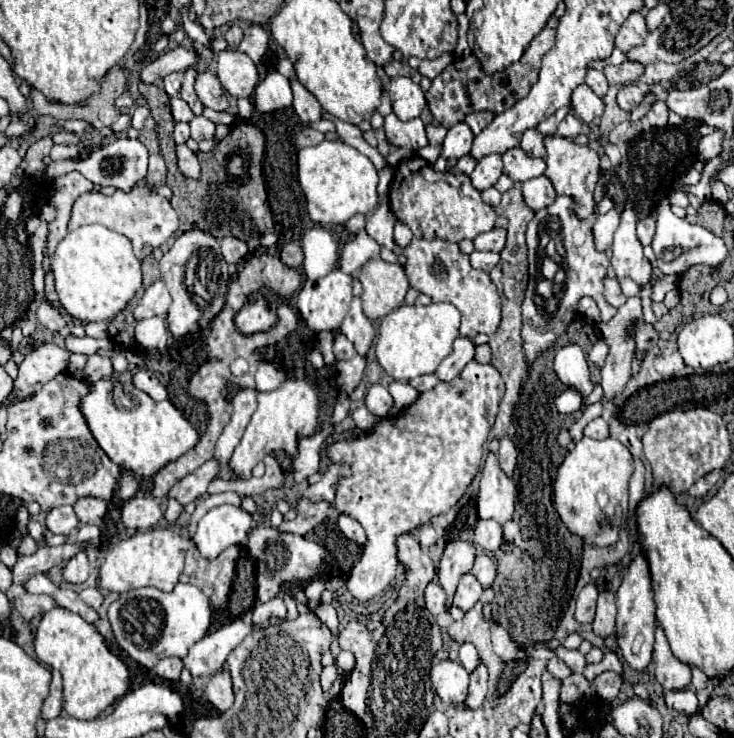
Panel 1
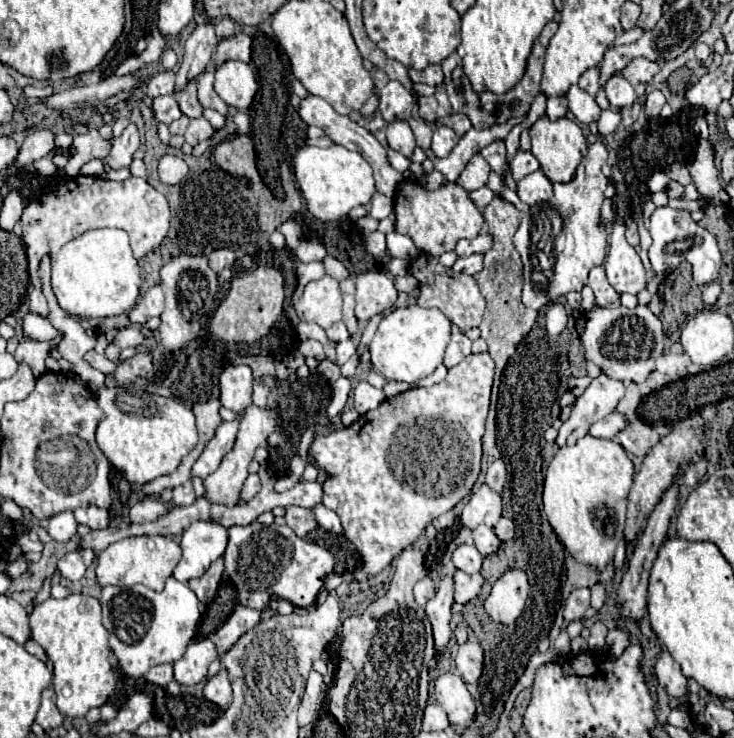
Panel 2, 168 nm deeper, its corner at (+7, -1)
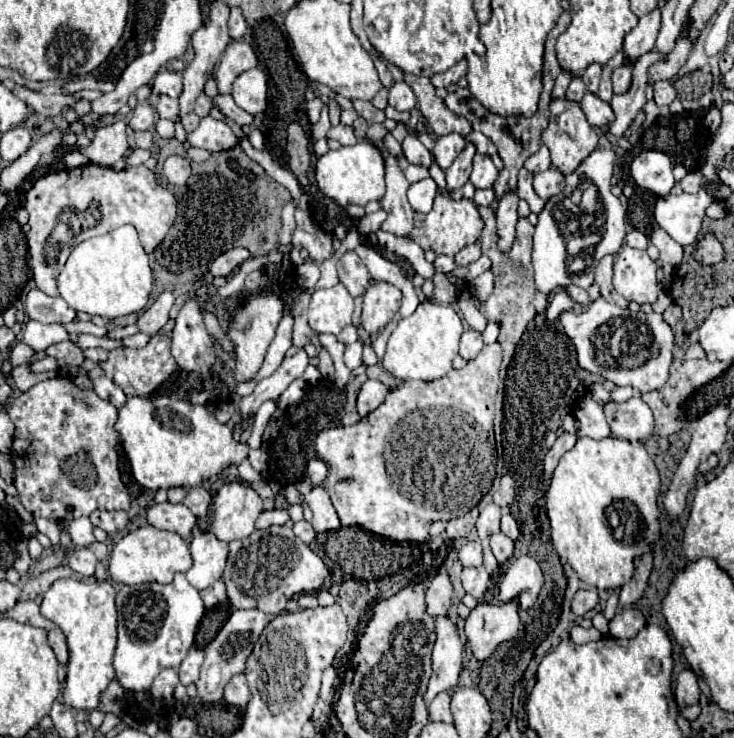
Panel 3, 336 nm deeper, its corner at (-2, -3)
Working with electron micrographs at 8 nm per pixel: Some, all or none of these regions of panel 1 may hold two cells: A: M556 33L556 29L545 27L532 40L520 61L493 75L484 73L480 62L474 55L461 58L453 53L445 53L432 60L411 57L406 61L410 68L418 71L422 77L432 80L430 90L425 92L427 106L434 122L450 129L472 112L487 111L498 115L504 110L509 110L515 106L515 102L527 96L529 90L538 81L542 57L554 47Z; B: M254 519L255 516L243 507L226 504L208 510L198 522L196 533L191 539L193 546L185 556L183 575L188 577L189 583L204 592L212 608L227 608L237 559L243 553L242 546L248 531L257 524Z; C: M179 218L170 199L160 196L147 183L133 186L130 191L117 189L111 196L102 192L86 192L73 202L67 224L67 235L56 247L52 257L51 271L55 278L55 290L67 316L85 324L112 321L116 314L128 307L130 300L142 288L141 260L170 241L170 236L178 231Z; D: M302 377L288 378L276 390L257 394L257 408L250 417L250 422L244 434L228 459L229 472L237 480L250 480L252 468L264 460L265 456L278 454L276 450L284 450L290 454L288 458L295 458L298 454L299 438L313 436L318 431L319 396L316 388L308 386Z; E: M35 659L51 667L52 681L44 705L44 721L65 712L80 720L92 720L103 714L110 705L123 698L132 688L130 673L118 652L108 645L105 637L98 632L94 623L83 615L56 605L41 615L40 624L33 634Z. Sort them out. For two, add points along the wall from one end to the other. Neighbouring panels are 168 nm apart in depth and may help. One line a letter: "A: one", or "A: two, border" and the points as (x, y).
A: two, border (455, 56), (452, 62), (432, 80)
B: two, border (193, 545), (205, 558), (215, 558), (230, 545), (235, 544), (241, 548)
C: two, border (67, 233), (81, 225), (103, 224), (122, 233), (131, 242), (134, 254), (140, 261)
D: one
E: two, border (51, 669), (56, 668), (62, 678), (62, 697), (64, 700), (62, 709), (64, 711)

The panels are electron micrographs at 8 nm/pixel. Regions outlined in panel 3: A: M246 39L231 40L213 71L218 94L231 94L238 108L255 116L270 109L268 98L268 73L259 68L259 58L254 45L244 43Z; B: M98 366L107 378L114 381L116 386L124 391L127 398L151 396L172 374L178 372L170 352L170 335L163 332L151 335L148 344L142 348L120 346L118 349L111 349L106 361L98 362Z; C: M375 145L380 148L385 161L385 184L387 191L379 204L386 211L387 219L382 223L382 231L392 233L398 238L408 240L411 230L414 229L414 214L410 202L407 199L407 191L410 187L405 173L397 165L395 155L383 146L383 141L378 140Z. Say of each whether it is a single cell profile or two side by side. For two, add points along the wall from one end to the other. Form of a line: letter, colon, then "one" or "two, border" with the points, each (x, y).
A: two, border (258, 66), (247, 68), (240, 73), (232, 83), (231, 93)
B: one
C: one

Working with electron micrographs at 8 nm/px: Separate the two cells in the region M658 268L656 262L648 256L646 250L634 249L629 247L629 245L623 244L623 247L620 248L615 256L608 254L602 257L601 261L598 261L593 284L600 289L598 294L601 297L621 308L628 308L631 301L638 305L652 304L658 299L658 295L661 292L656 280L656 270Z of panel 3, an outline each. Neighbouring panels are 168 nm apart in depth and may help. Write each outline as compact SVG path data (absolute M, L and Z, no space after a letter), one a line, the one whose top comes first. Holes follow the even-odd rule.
M623 244L613 261L614 289L626 301L652 304L661 292L656 280L658 268L646 250Z
M606 255L602 257L601 261L598 261L598 264L595 268L595 275L593 278L593 284L599 288L598 294L601 297L604 297L609 303L617 305L621 308L628 308L629 301L626 301L622 295L616 292L613 284L613 261L615 256Z

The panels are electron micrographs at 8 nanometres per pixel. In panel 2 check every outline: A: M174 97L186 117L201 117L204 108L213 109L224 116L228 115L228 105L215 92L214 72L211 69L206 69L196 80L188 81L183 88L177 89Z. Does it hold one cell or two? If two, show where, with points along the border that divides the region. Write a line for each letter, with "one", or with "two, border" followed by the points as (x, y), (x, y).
A: two, border (196, 80), (196, 95), (203, 108)

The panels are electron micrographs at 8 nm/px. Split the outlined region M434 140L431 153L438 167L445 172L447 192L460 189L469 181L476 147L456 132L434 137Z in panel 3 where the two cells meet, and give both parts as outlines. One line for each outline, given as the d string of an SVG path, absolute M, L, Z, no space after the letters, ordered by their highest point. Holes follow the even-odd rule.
M454 132L442 137L434 137L434 140L435 145L431 153L438 167L445 172L466 147L466 138Z
M467 143L464 150L460 152L456 160L446 169L447 192L460 189L469 181L473 169L473 157L477 153L476 147L472 143Z

